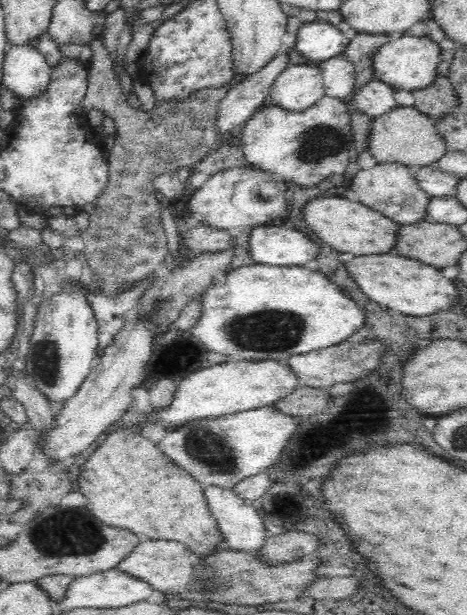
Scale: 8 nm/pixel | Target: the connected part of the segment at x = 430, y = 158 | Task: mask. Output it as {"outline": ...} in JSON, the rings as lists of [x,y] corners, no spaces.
{"outline":[[[396,107],[374,117],[370,133],[369,152],[377,163],[402,163],[412,168],[431,166],[447,151],[446,139],[435,127],[431,116],[414,107]]]}

